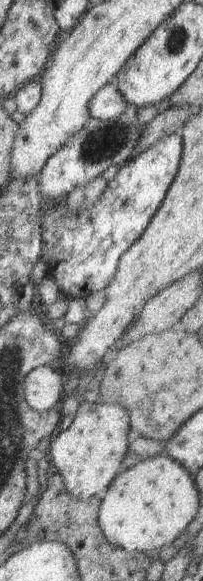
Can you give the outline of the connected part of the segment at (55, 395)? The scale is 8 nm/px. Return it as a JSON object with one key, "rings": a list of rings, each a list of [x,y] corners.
{"rings":[[[49,365],[30,370],[25,376],[23,388],[27,404],[37,412],[45,412],[60,406],[63,396],[63,378],[59,370]]]}

